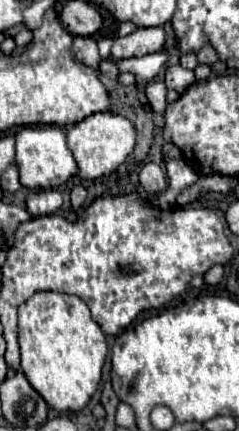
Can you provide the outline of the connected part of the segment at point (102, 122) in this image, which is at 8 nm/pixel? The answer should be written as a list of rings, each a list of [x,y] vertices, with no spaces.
[[[111,112],[91,114],[67,130],[67,146],[77,160],[79,166],[77,176],[85,180],[97,180],[117,170],[117,166],[133,152],[135,128],[127,118],[119,114],[111,114]]]

